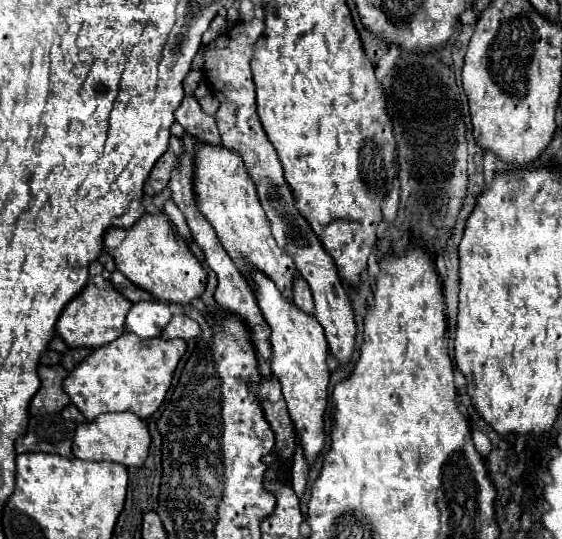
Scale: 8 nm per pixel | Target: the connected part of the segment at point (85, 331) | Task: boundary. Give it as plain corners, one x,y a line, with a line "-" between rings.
96,275
86,283
84,291
64,307
64,311
56,323
56,331
66,341
68,347
96,349
96,347
102,347
102,345
114,341
116,337
120,337
126,331
124,321
126,321
130,307
132,307
132,303
122,293
118,293
110,281
106,281
102,275

